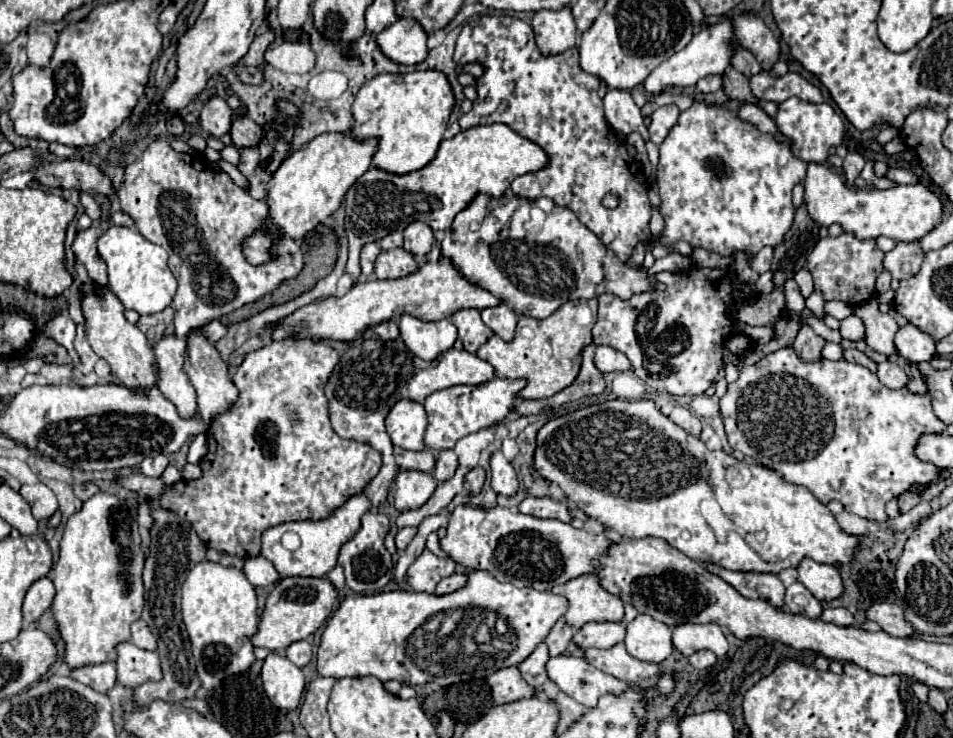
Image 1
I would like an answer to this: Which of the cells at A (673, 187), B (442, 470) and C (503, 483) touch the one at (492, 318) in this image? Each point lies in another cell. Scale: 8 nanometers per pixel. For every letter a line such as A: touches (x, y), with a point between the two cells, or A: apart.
A: apart
B: apart
C: apart

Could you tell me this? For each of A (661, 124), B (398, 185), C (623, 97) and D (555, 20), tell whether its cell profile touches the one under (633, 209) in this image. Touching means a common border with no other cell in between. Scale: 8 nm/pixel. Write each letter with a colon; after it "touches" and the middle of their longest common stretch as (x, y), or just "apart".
A: apart
B: touches (523, 137)
C: touches (605, 118)
D: touches (540, 49)

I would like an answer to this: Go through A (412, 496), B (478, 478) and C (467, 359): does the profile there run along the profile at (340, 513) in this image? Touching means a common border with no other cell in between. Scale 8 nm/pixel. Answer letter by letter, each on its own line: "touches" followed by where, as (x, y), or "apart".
A: apart
B: apart
C: touches (368, 498)

